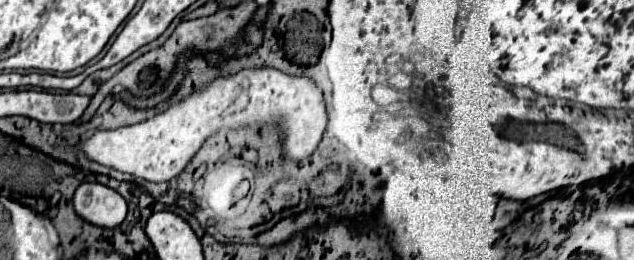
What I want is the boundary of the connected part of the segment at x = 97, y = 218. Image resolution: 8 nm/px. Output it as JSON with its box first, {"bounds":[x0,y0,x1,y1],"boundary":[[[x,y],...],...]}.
{"bounds":[74,182,128,228],"boundary":[[[84,182],[74,194],[74,210],[92,224],[114,228],[118,226],[128,210],[126,200],[112,188],[96,182]]]}

